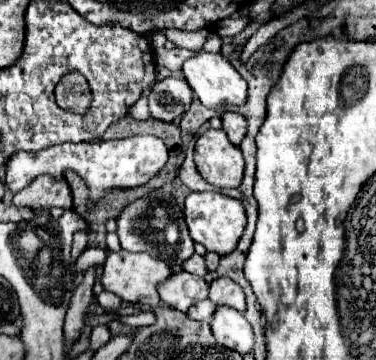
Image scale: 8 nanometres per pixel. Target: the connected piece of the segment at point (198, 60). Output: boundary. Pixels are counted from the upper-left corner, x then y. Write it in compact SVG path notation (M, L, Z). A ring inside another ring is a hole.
M198 52L184 62L184 78L206 108L242 106L248 84L222 54Z

